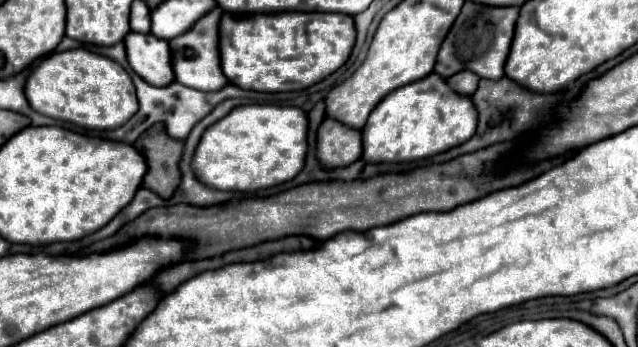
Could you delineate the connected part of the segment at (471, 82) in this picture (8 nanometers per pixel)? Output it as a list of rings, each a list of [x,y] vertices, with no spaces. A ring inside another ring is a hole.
[[[458,72],[458,74],[454,74],[454,76],[450,76],[448,80],[446,80],[446,84],[454,90],[454,92],[458,92],[458,94],[462,94],[462,96],[472,96],[474,94],[474,88],[478,88],[478,76],[474,74],[474,72]]]

